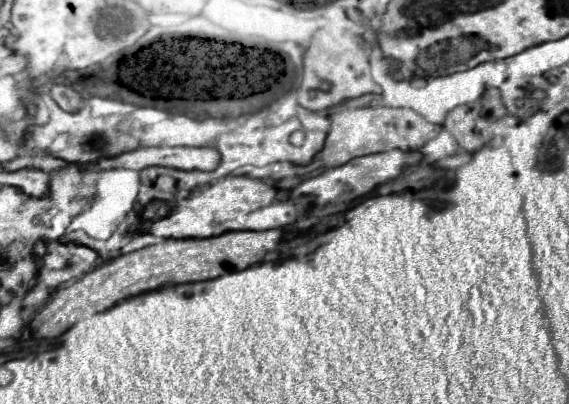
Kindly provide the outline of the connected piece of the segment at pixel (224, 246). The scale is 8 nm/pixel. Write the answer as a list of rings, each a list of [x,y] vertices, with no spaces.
[[[236,230],[224,232],[220,236],[210,238],[182,238],[182,240],[164,240],[154,246],[146,246],[128,254],[122,254],[102,266],[96,266],[80,280],[58,288],[48,304],[34,316],[28,324],[32,338],[58,338],[72,326],[72,312],[74,310],[94,310],[104,312],[112,308],[116,302],[150,292],[156,288],[166,288],[172,284],[188,284],[218,278],[232,270],[244,270],[256,262],[262,262],[264,254],[274,250],[280,242],[282,230],[266,230],[266,232],[252,232],[252,230]]]

